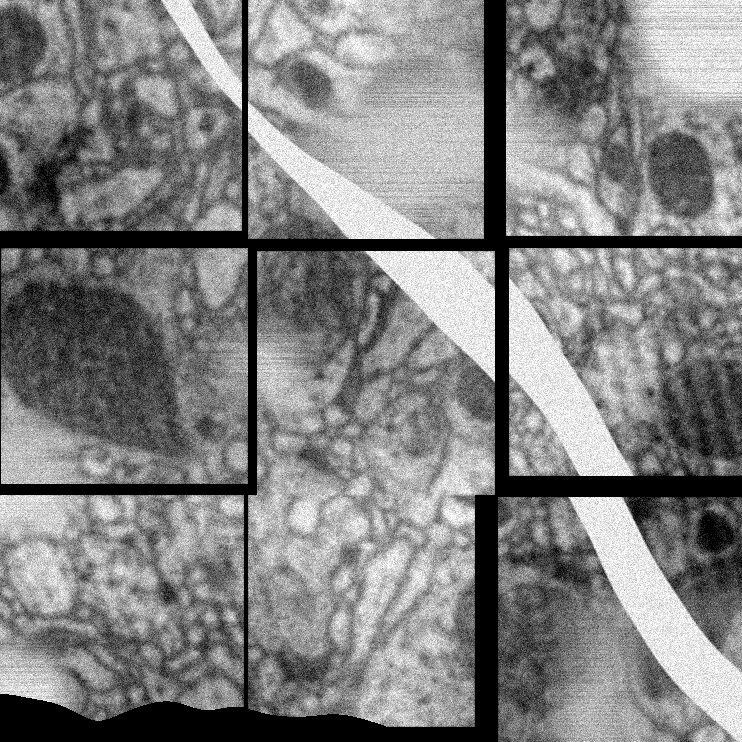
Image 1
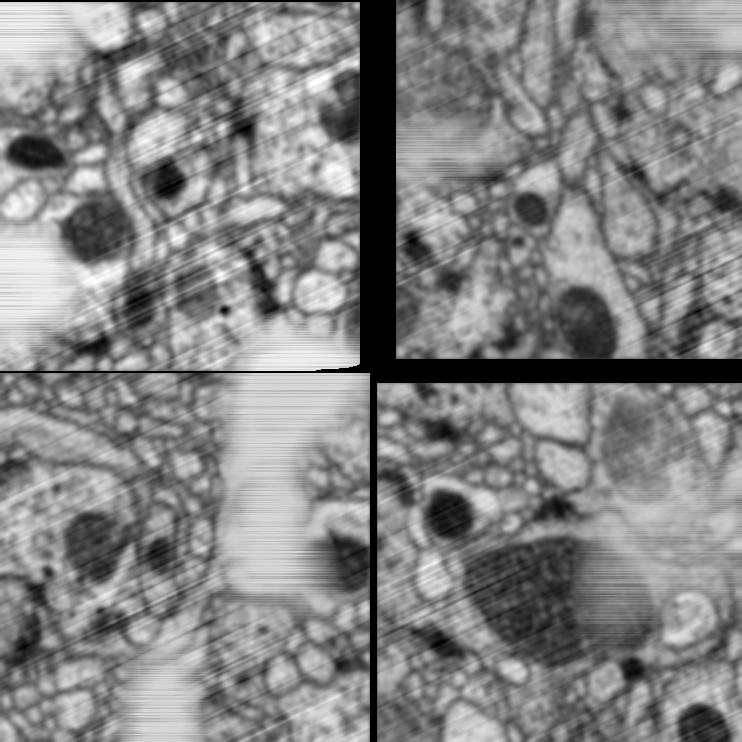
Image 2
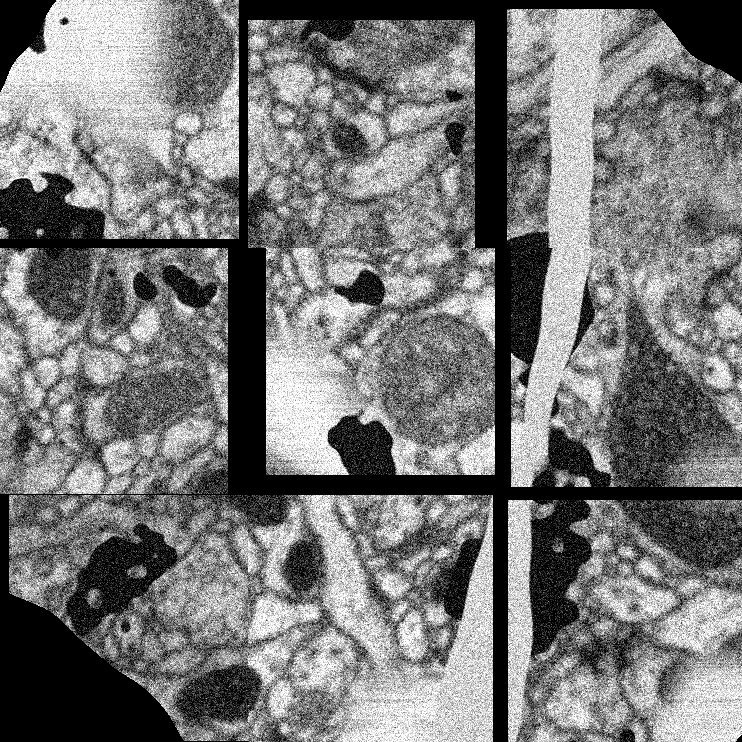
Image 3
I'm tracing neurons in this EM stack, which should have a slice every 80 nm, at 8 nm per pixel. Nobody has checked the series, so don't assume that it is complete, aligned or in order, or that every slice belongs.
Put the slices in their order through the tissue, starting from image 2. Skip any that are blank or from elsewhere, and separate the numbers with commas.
2, 1, 3

